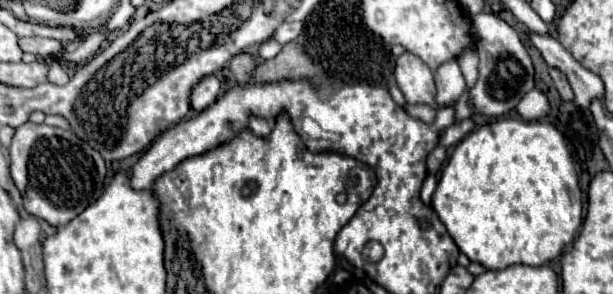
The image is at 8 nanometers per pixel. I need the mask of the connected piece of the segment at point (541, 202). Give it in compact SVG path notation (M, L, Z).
M507 115L498 118L496 121L492 121L492 123L488 123L488 125L482 125L478 129L474 129L472 133L468 133L454 147L454 151L452 151L446 167L442 169L440 181L436 185L436 191L434 191L434 197L432 197L432 209L436 211L438 219L448 229L450 237L458 245L458 249L470 261L476 261L476 263L480 263L486 269L504 269L504 267L514 265L514 263L522 263L522 265L544 265L544 263L552 261L554 257L558 257L562 253L562 249L574 239L574 233L582 225L582 191L580 191L580 185L578 185L578 175L573 159L570 157L570 151L566 147L566 141L564 141L562 133L546 120L527 122L521 118L514 118Z

